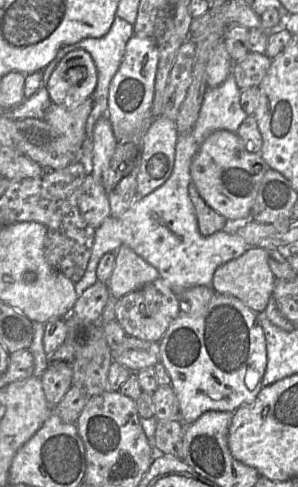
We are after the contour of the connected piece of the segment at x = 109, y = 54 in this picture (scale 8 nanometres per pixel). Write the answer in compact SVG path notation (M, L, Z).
M115 17L104 36L84 38L77 43L63 46L42 70L42 86L46 87L52 71L67 53L76 49L86 50L91 55L97 70L97 83L91 95L92 104L102 102L103 115L106 115L110 82L122 62L126 43L133 35L133 25Z

